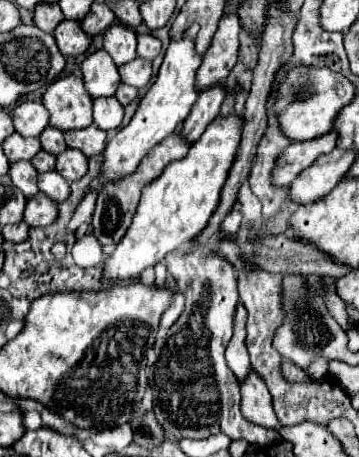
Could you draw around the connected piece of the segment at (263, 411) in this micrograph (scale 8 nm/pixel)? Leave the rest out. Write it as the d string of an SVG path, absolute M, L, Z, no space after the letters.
M255 369L249 371L249 375L239 381L241 387L241 411L243 417L251 423L275 429L279 427L277 415L271 407L271 395L267 391L267 385L263 383L263 379L257 375Z

